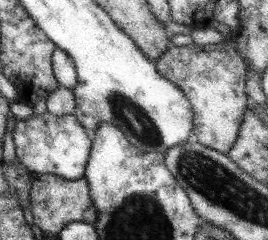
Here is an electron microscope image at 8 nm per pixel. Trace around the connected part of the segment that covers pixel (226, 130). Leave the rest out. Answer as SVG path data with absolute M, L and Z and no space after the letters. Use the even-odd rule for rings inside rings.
M227 43L172 45L157 62L157 69L178 86L194 109L193 137L203 146L228 155L238 140L244 113L252 102L245 93L247 64L235 47Z

